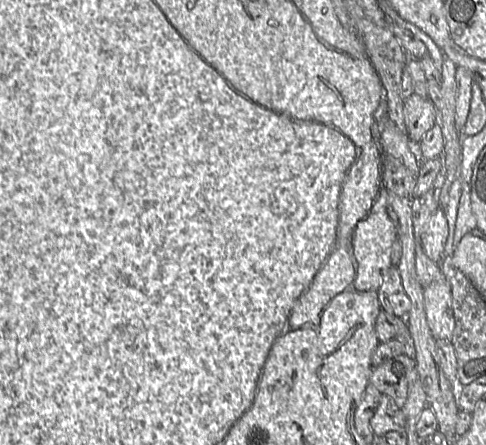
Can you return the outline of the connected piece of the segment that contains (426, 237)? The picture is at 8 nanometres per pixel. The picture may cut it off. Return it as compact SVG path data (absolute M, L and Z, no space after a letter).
M438 208L430 217L421 236L421 246L428 258L440 263L444 258L449 226L444 211Z

